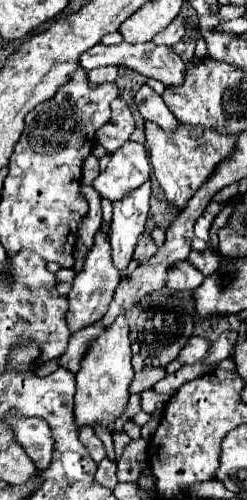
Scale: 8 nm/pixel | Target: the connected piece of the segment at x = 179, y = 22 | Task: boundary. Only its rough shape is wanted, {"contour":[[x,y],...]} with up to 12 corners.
{"contour":[[176,16],[152,42],[174,46],[186,32],[186,18]]}

